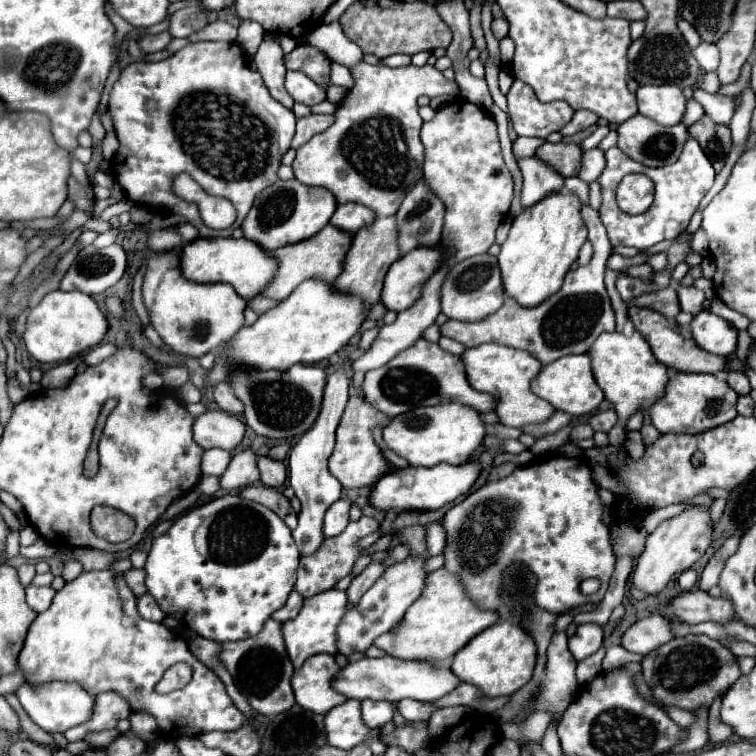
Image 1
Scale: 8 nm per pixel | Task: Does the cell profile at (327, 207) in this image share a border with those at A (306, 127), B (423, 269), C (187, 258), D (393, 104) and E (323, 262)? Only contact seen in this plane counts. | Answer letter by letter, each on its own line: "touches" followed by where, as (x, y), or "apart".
A: apart
B: apart
C: touches (257, 243)
D: touches (319, 187)
E: touches (301, 239)

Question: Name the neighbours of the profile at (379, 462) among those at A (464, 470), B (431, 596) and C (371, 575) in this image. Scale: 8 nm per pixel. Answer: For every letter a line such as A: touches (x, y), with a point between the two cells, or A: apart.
A: touches (382, 476)
B: apart
C: apart

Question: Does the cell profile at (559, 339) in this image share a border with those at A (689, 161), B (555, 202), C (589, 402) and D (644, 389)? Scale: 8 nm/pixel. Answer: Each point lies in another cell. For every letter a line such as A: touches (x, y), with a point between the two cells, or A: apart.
A: touches (605, 229)
B: touches (541, 301)
C: touches (564, 355)
D: touches (597, 337)

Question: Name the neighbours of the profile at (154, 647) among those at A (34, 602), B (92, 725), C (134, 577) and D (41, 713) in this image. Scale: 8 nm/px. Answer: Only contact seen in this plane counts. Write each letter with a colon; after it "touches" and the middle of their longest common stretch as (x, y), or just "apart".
A: touches (48, 606)
B: touches (118, 695)
C: touches (127, 586)
D: touches (64, 681)

